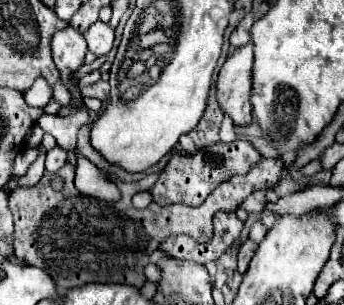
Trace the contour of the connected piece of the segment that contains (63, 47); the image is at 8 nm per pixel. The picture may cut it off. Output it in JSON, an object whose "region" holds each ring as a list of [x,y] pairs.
{"region":[[[72,25],[60,29],[54,33],[52,39],[52,55],[54,55],[54,63],[62,73],[62,82],[69,90],[73,98],[83,100],[83,96],[71,82],[68,75],[72,71],[76,71],[82,63],[84,63],[84,55],[88,51],[88,43],[84,39],[82,33],[78,33]]]}

